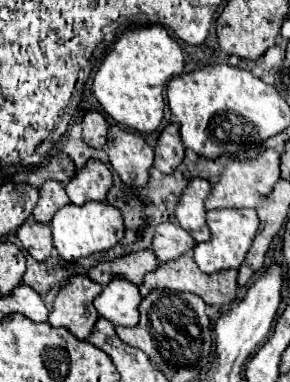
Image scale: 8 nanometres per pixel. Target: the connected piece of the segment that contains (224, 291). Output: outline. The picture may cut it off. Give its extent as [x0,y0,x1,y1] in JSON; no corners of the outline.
[138,254,238,306]

